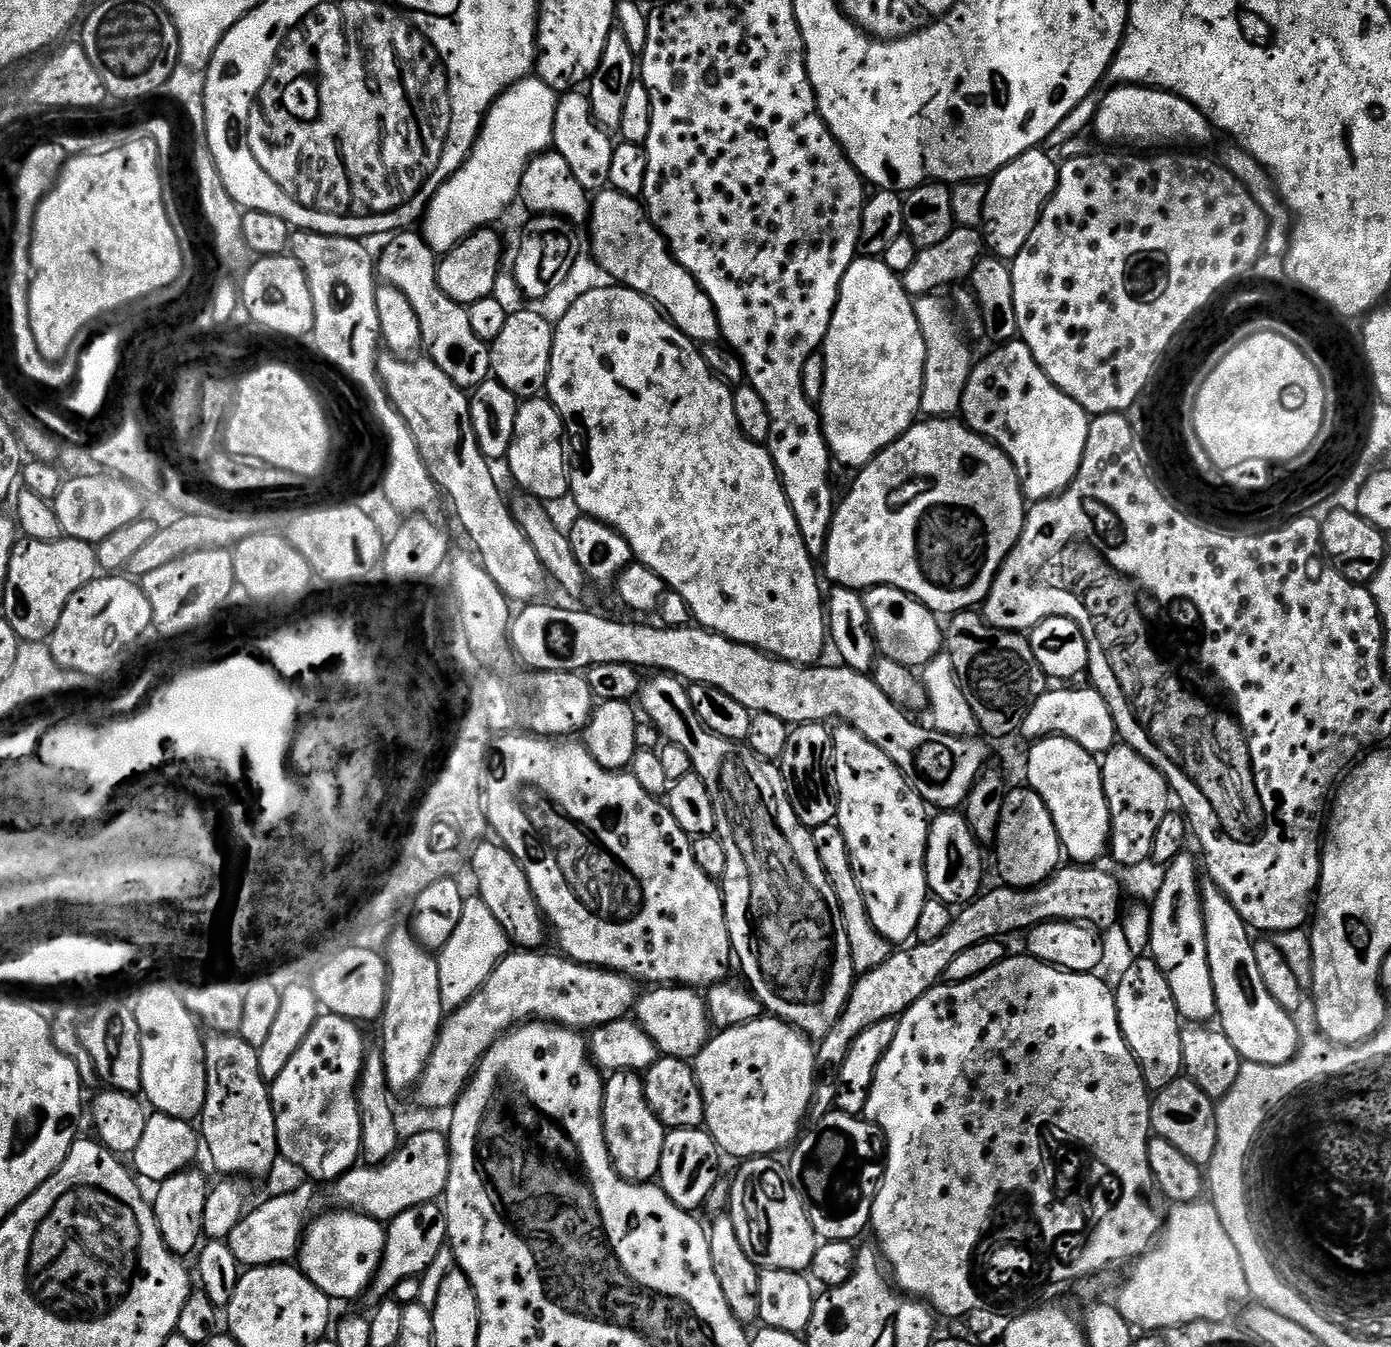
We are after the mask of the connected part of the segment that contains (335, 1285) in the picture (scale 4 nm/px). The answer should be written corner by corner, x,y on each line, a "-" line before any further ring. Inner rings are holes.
336,1211
340,1212
317,1215
305,1227
304,1238
300,1241
298,1267
329,1299
339,1302
352,1300
367,1291
384,1257
386,1228
381,1221
373,1220
363,1212

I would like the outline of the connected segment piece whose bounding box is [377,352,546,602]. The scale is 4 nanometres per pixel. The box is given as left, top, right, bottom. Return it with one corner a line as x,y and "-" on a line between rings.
386,352
377,357
377,372
393,406
413,432
418,450
436,487
445,497
448,495
465,534
472,539
472,544
476,547
475,555
486,573
490,574
490,578
497,583
509,601
532,602
543,597
540,595
544,592
544,580
546,581
544,567
538,554
534,554
534,546
530,546
530,538
526,538
522,526
518,526
512,517
505,493
500,493
500,488
496,485
496,476
492,473
493,465
484,457
478,446
472,425
472,405
465,391
451,382
450,378
442,373
441,368
426,356
403,358

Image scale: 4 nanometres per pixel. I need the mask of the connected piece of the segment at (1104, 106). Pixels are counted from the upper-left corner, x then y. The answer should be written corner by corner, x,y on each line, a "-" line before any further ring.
1138,84
1109,87
1104,97
1099,97
1096,106
1094,132
1112,144
1141,144
1141,149
1156,150
1159,144
1200,144
1210,133
1208,119
1190,102
1186,102
1173,92
1165,92
1162,88
1150,88

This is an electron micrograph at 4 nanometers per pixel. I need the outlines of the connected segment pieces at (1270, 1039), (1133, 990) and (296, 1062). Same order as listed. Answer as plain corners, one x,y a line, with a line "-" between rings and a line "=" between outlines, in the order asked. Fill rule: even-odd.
1211,882
1200,889
1204,901
1204,929
1206,930
1206,958
1210,958
1210,978
1214,978
1214,998
1218,1028
1230,1038
1241,1061
1262,1066
1282,1066
1296,1057
1300,1049
1302,1031
1296,1025
1297,1017
1288,1012
1266,990
1258,958
1254,958
1256,945
1242,914
1234,910
1230,898
=
1136,958
1130,970
1123,975
1122,982
1114,987
1114,991
1120,1029
1126,1038
1126,1046
1130,1046
1142,1070
1142,1078
1149,1093
1155,1094
1166,1090
1166,1086
1181,1079
1184,1071
1182,1017
1174,1002
1174,994
1170,994
1166,974
1158,970
1155,960
=
317,1016
310,1034
306,1034
302,1046
298,1046
294,1058
286,1062
282,1074
278,1074
278,1078
270,1084
278,1153
283,1159
285,1156
294,1167
301,1168
309,1176
305,1177
312,1182
339,1180
350,1169
357,1167
362,1156
362,1126
356,1101
356,1085
360,1083
366,1047
364,1048
364,1036
360,1033
360,1028
357,1021
341,1016

